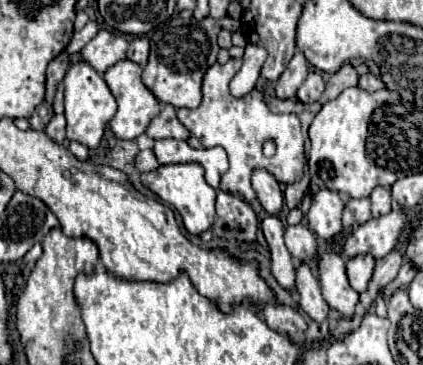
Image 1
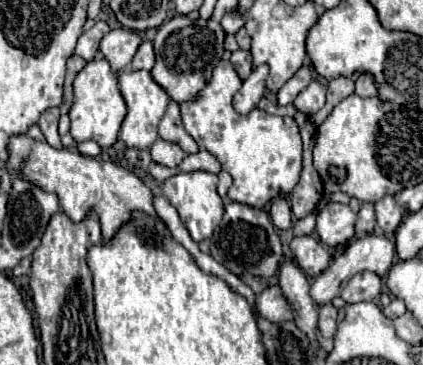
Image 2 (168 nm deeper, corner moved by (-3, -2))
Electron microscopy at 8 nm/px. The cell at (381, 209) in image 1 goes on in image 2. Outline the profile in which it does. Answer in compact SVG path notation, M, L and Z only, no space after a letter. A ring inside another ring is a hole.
M386 196L386 198L378 200L374 206L376 206L376 220L378 220L378 226L380 226L386 234L394 234L396 228L400 226L400 222L402 222L404 208L398 206L392 196Z

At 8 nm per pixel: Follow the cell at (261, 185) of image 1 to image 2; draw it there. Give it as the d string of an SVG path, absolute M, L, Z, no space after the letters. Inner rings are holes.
M278 196L272 200L272 206L270 206L270 216L274 220L274 224L280 228L280 230L288 230L292 226L292 210L286 202L284 196Z

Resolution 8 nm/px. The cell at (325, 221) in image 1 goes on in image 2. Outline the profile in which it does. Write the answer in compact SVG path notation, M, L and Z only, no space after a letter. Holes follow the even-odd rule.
M330 202L318 212L316 232L326 246L338 246L354 236L356 214L346 204Z

